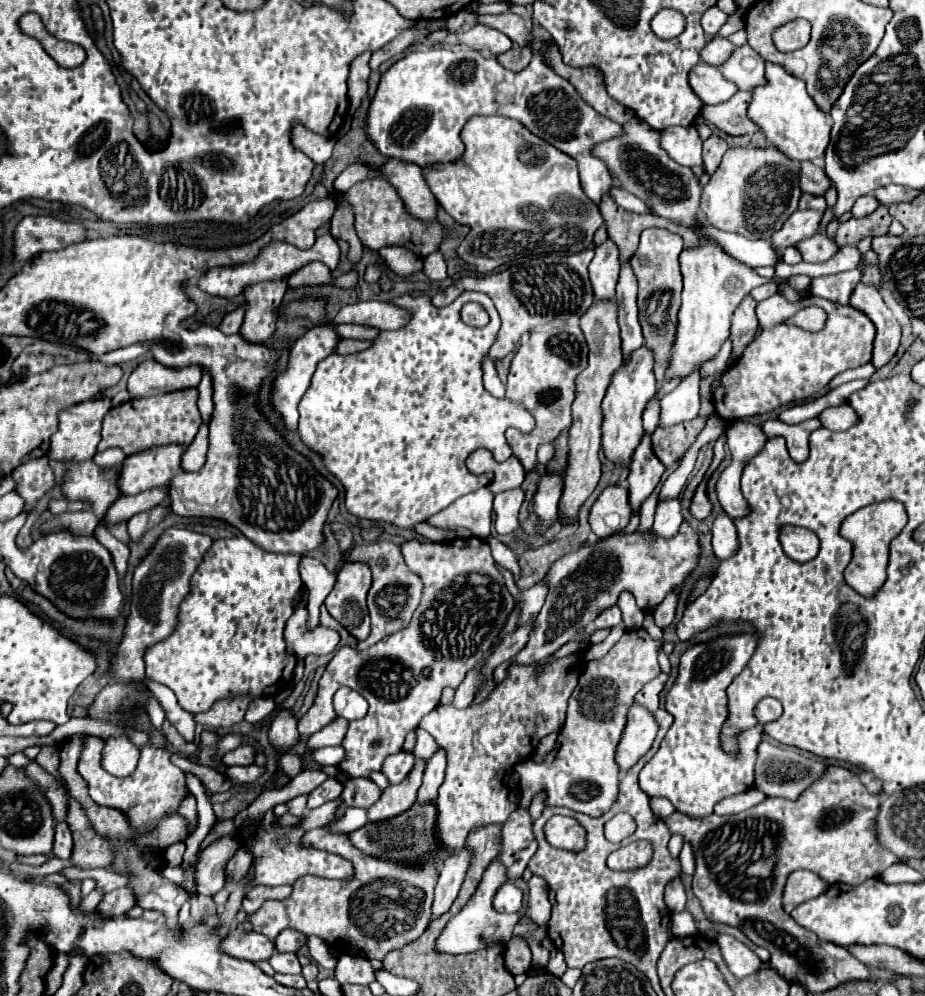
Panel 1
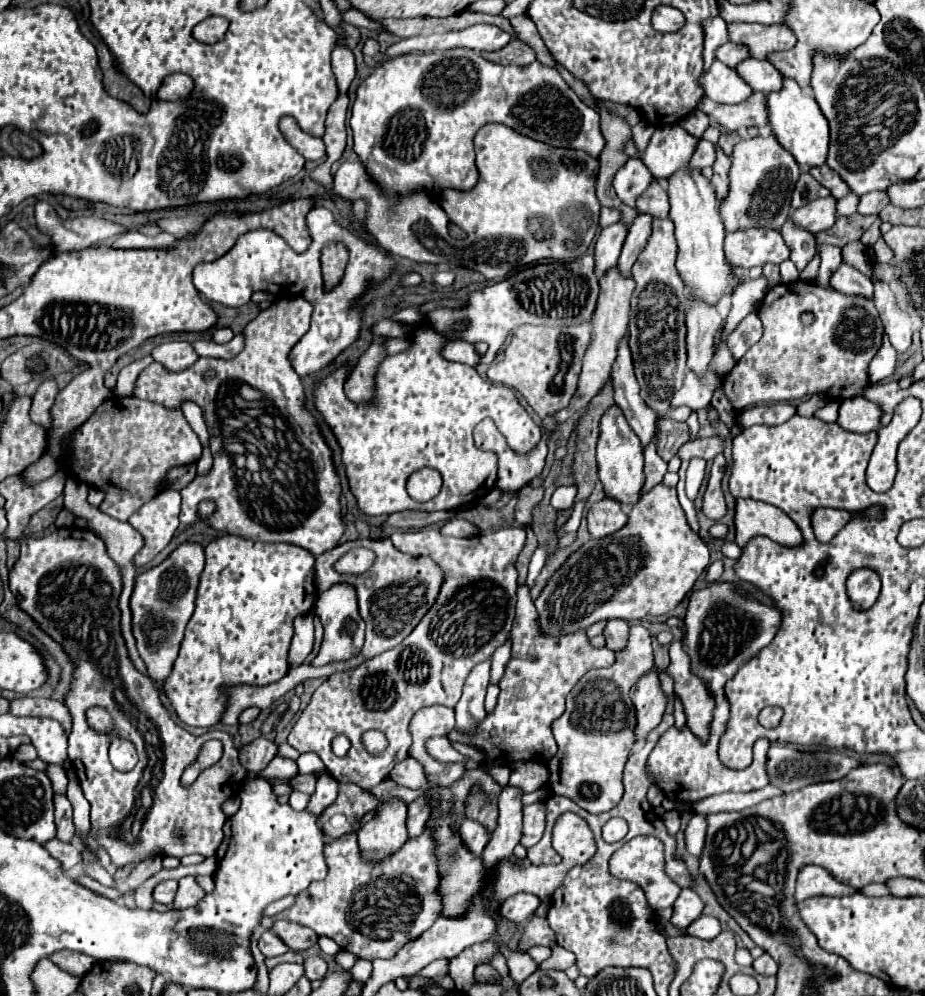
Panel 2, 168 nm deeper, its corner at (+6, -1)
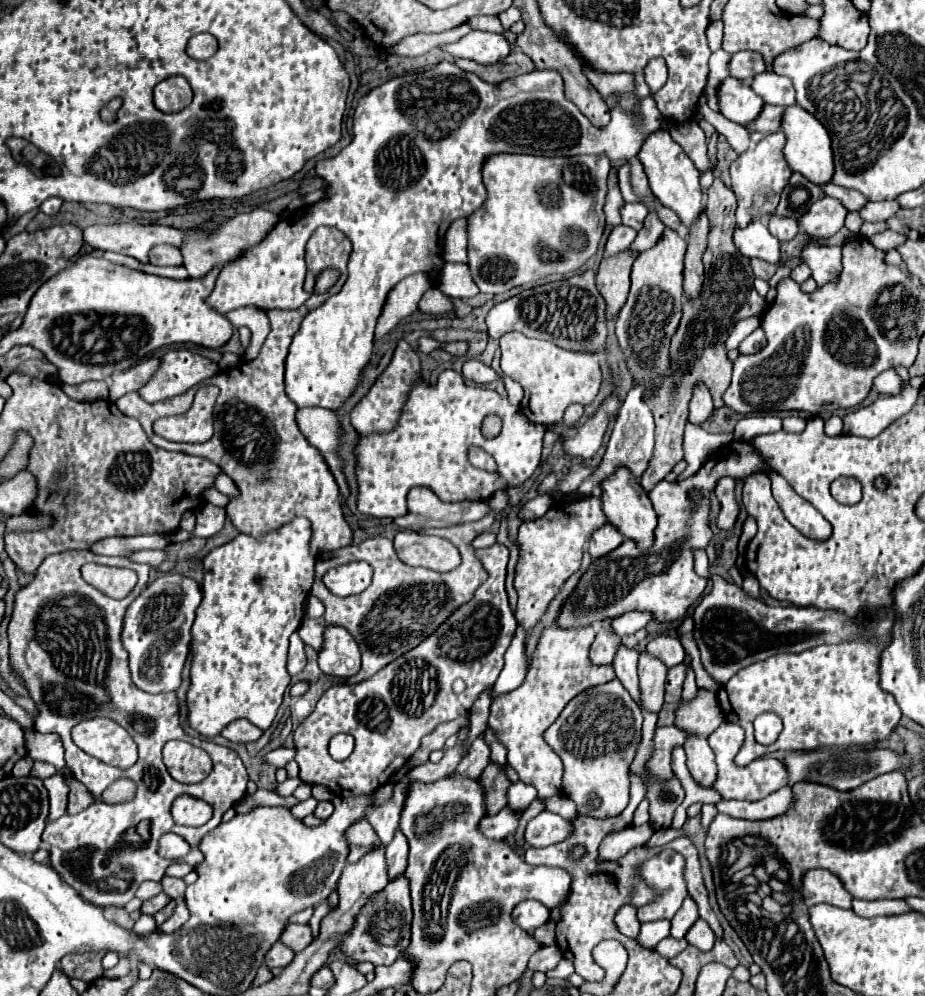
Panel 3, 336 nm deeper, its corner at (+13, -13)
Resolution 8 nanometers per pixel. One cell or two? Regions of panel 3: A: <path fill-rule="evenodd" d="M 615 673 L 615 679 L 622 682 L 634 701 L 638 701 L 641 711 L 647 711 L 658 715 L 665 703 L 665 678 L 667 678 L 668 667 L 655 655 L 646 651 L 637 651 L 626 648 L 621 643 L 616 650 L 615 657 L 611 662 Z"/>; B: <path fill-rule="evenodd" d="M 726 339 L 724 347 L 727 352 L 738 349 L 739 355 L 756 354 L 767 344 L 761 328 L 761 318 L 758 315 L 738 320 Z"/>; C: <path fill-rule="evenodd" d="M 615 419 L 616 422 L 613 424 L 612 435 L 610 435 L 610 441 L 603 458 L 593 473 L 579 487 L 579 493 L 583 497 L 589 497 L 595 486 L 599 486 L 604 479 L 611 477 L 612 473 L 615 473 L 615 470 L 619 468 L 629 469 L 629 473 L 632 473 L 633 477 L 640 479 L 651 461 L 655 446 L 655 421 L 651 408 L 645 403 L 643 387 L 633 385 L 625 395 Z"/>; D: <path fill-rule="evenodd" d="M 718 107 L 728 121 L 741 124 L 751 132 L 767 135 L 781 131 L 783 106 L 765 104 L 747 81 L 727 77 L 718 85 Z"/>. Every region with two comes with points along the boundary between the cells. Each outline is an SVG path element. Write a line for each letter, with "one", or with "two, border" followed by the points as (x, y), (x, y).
A: two, border (639, 651), (636, 659), (638, 700)
B: two, border (760, 327), (758, 326), (754, 329), (737, 348)
C: one
D: two, border (764, 102), (760, 113), (744, 126)

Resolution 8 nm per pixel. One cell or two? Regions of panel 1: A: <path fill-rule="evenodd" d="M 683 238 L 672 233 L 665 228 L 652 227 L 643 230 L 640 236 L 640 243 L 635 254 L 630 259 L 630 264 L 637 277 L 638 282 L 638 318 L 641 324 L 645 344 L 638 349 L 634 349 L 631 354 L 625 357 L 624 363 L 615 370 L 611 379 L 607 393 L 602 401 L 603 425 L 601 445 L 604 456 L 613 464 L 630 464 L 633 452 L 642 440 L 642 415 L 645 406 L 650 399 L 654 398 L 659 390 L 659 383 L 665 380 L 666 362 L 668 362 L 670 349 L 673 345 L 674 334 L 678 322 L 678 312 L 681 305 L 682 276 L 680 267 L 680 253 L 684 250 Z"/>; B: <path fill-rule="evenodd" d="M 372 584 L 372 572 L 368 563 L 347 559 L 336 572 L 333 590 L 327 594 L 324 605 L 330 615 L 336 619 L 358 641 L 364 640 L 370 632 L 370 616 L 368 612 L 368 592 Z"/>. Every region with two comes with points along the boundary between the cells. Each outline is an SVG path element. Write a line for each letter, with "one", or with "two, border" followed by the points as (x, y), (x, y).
A: two, border (645, 344), (655, 355), (653, 371), (655, 378), (659, 382)
B: one

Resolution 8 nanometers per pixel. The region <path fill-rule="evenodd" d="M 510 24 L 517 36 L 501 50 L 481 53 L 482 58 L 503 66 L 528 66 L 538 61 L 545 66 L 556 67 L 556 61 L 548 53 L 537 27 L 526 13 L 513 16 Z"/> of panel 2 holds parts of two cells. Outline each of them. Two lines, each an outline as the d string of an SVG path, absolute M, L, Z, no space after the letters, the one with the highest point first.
M521 13L513 16L510 19L510 24L516 32L518 40L522 40L532 46L536 51L536 61L545 64L545 66L556 67L556 61L552 58L552 55L548 53L548 48L545 47L545 43L542 42L540 34L537 31L533 20L526 13Z
M517 36L511 39L509 44L501 48L501 50L483 52L481 56L485 58L485 60L503 66L528 66L528 64L536 61L536 51L533 50L532 46L526 44L526 42L518 40Z

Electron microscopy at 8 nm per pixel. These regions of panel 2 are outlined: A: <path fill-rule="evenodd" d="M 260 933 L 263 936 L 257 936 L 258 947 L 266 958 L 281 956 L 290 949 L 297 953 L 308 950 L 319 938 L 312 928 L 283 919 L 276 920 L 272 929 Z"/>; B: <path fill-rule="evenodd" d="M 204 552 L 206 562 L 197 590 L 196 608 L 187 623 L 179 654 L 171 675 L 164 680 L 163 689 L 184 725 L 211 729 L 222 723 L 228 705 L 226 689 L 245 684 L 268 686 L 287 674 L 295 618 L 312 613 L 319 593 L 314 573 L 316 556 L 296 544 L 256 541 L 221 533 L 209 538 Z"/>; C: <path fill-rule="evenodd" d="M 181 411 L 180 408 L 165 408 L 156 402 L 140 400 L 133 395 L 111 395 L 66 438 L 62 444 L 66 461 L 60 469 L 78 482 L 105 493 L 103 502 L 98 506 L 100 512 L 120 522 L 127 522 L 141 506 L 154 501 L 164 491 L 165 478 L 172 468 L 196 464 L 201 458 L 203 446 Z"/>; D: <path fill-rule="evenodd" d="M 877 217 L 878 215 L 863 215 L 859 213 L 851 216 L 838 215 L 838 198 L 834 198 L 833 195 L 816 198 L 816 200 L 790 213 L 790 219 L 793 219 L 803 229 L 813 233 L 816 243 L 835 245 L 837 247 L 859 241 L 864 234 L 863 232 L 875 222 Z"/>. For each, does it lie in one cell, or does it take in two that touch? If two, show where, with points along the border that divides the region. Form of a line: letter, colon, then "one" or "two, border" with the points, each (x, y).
A: two, border (272, 928), (281, 939), (290, 948)
B: one
C: one
D: two, border (838, 215), (832, 225), (818, 231), (814, 235)

